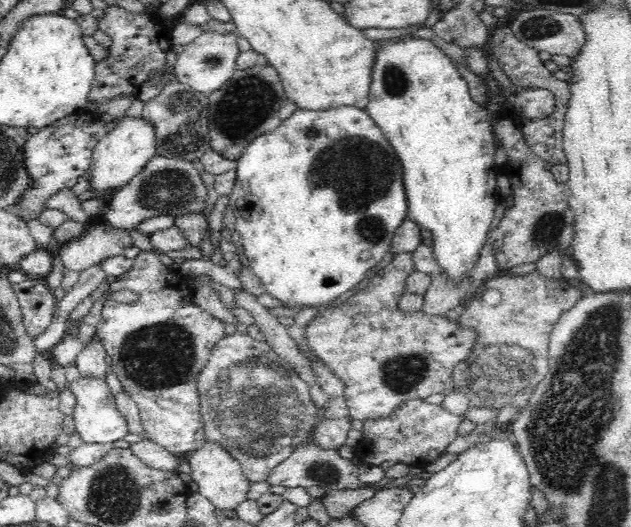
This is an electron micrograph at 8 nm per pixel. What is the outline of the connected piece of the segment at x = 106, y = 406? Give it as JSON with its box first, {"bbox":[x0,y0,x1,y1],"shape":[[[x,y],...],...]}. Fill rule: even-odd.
{"bbox":[70,375,129,444],"shape":[[[85,375],[80,381],[70,383],[72,393],[76,395],[76,411],[73,419],[76,419],[75,431],[84,443],[88,444],[113,444],[122,440],[129,433],[129,424],[116,409],[115,397],[112,396],[111,389],[106,381],[94,375]]]}

